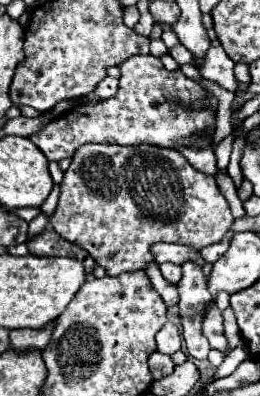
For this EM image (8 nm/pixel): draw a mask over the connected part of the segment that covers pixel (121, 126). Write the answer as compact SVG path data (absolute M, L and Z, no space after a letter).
M135 55L129 57L119 65L121 77L119 77L119 91L115 97L91 105L75 105L69 113L57 117L47 127L43 127L39 133L31 135L29 139L45 153L49 161L61 161L65 157L73 157L73 153L87 145L87 143L111 143L111 145L139 145L139 143L151 143L159 147L215 147L213 135L217 129L217 113L209 107L193 109L191 105L195 101L207 99L207 91L199 87L195 81L187 79L179 69L167 71L161 61L153 55Z

